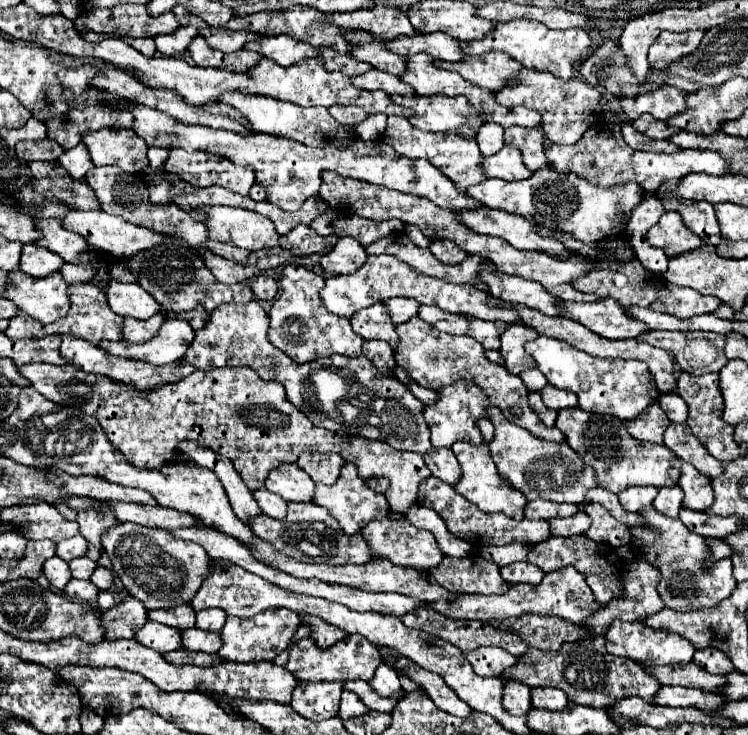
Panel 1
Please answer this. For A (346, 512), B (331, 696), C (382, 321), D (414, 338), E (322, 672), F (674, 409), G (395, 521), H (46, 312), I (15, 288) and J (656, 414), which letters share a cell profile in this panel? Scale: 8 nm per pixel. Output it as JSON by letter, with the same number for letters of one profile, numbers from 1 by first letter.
{"A":1,"B":2,"C":3,"D":4,"E":5,"F":6,"G":7,"H":8,"I":8,"J":9}

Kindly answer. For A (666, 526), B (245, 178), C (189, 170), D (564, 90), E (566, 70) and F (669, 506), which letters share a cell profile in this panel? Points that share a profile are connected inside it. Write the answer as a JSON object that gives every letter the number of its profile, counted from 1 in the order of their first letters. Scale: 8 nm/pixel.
{"A":1,"B":2,"C":2,"D":3,"E":4,"F":5}

